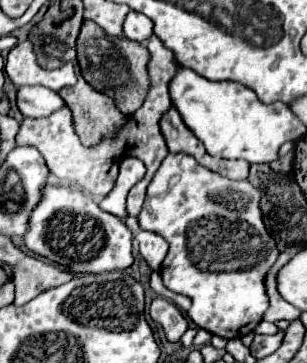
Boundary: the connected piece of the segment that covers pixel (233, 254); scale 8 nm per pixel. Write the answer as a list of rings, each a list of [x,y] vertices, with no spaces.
[[[170,153],[148,185],[146,201],[138,215],[144,231],[158,233],[169,243],[168,255],[160,269],[164,285],[174,293],[190,297],[192,305],[187,314],[196,327],[224,339],[238,339],[254,331],[268,309],[266,273],[276,263],[280,251],[266,231],[260,197],[262,193],[250,181],[230,181],[202,167],[186,153]]]

